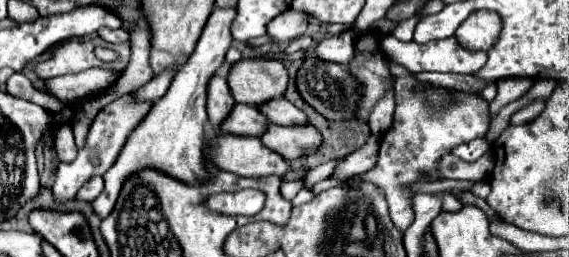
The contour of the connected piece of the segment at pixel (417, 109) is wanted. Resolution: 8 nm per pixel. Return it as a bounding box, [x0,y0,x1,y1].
[354,60,490,234]

